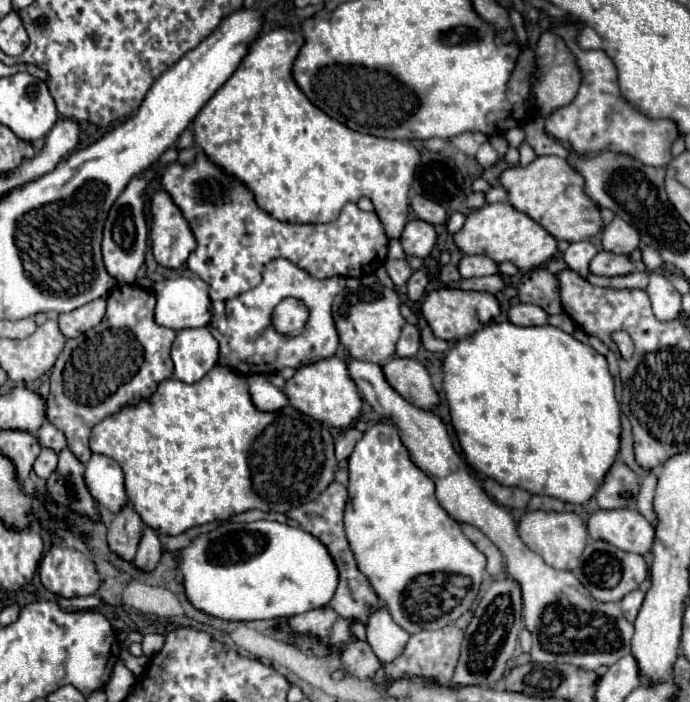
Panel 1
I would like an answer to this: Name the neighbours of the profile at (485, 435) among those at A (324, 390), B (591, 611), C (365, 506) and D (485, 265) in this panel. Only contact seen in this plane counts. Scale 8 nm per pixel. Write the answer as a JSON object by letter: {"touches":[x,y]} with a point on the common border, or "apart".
{"A":"apart","B":{"touches":[467,463]},"C":"apart","D":"apart"}

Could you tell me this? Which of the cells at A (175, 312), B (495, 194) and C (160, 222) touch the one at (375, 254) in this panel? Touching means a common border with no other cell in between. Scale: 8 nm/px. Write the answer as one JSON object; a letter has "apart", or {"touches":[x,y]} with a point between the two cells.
{"A":{"touches":[208,288]},"B":"apart","C":{"touches":[186,222]}}

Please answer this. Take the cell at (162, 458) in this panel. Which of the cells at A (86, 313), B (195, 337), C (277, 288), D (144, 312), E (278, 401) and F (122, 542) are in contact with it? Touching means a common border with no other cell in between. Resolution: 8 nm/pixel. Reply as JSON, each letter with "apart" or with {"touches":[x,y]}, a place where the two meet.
{"A":"apart","B":{"touches":[193,382]},"C":{"touches":[232,368]},"D":{"touches":[121,408]},"E":{"touches":[254,404]},"F":{"touches":[137,513]}}

